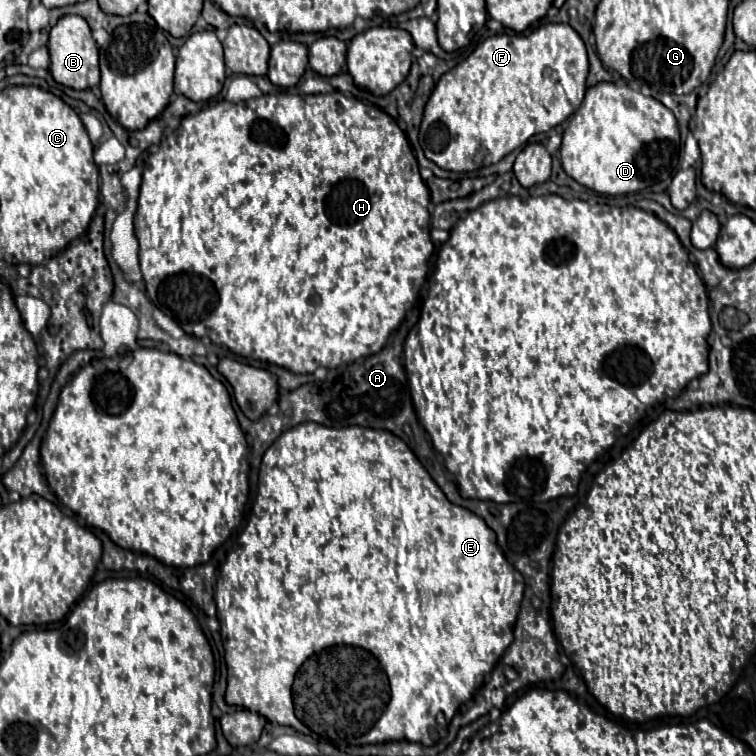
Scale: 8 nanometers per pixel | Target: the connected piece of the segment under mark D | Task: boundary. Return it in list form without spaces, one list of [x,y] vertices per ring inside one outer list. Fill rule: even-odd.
[[[600,82],[586,90],[582,104],[572,114],[560,146],[560,162],[564,172],[578,184],[600,194],[630,194],[652,184],[672,178],[676,172],[676,156],[680,148],[680,132],[674,114],[658,100],[632,90],[628,84]]]

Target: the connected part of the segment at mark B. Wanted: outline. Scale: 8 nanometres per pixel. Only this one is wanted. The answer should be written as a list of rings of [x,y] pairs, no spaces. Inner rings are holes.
[[[80,16],[60,18],[58,24],[50,30],[48,50],[50,50],[50,74],[58,84],[68,86],[72,90],[86,90],[86,88],[98,86],[98,82],[100,82],[98,46],[94,42],[84,18],[80,18]]]

